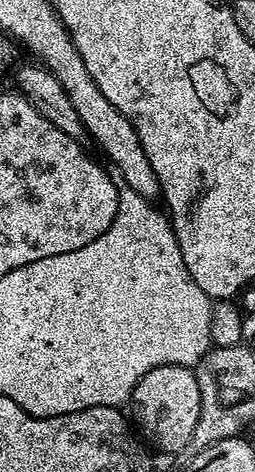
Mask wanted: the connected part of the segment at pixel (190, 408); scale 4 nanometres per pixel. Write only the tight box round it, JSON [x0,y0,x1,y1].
[129,366,201,453]

